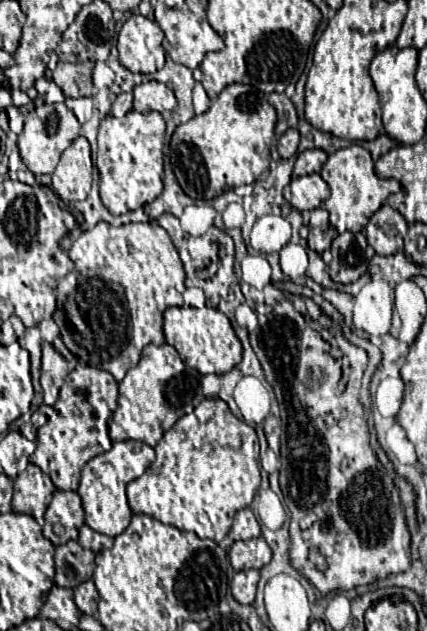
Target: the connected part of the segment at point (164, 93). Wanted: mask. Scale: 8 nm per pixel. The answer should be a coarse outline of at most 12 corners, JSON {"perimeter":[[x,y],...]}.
{"perimeter":[[156,80],[134,86],[136,112],[176,108],[174,92]]}

